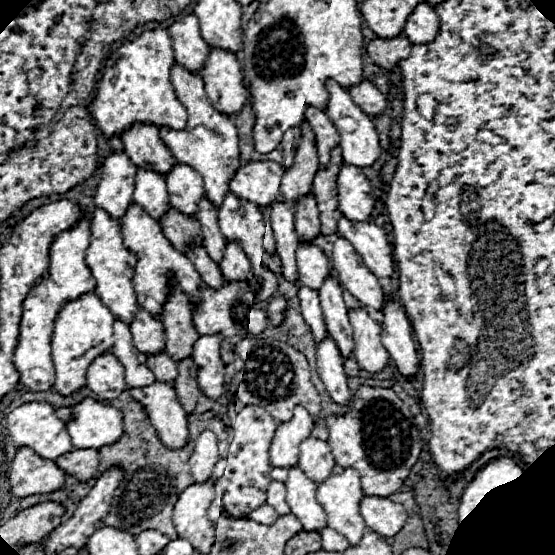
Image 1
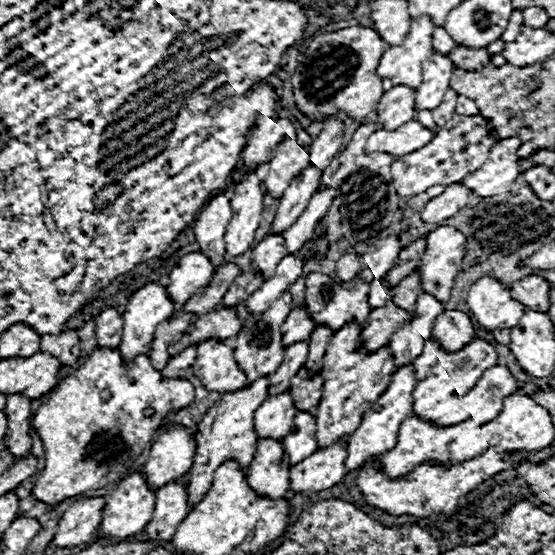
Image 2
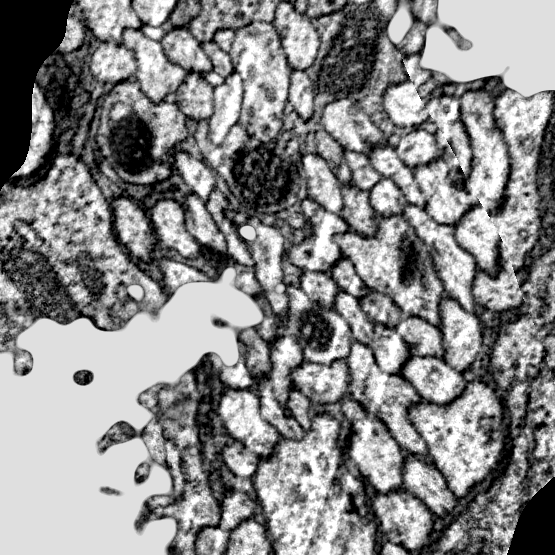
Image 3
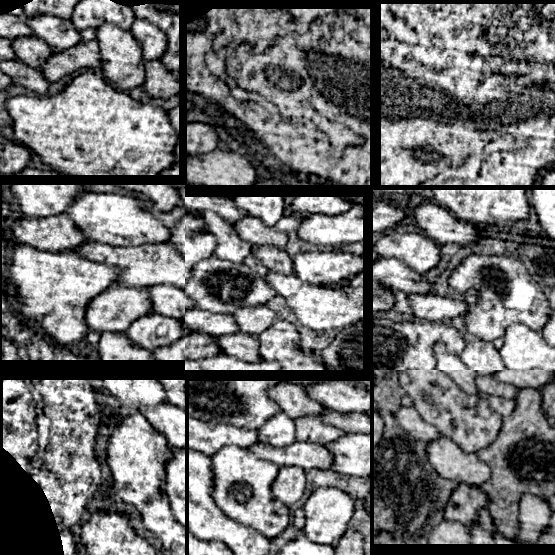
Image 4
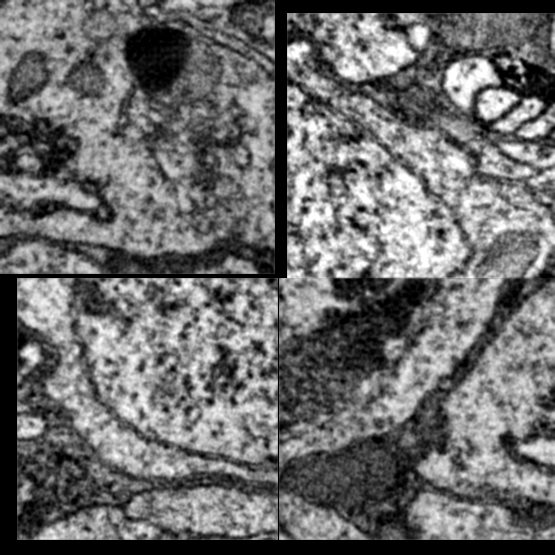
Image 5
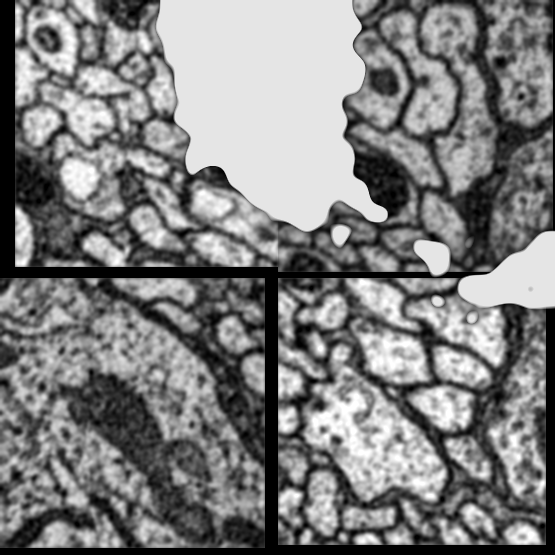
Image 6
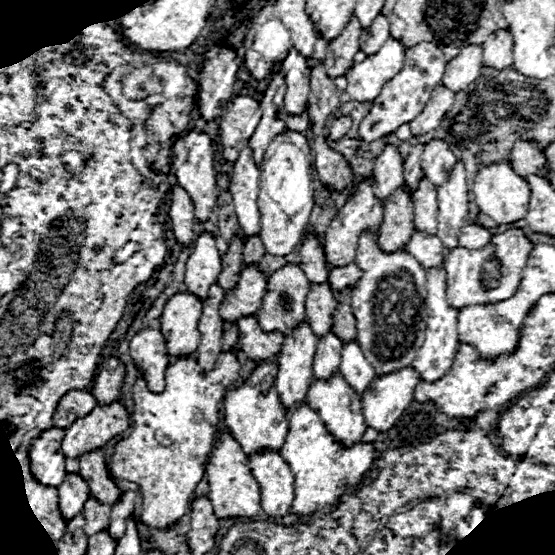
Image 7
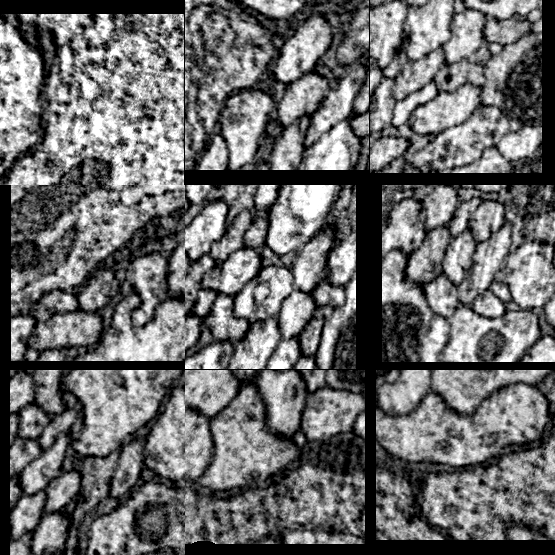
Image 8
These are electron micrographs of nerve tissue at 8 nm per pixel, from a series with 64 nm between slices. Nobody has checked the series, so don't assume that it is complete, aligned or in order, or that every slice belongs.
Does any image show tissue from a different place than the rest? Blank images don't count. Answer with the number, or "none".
5

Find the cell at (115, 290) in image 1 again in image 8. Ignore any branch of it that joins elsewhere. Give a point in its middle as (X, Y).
(403, 397)

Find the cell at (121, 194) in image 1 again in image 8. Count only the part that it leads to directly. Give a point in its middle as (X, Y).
(329, 411)

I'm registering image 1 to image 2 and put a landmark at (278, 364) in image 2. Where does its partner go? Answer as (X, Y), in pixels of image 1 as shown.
(222, 234)

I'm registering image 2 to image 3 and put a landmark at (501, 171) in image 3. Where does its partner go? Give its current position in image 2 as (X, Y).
(472, 448)

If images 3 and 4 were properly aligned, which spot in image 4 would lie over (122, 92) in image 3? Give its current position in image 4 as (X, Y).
(533, 310)

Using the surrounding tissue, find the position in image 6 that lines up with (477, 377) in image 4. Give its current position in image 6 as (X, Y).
(153, 76)

